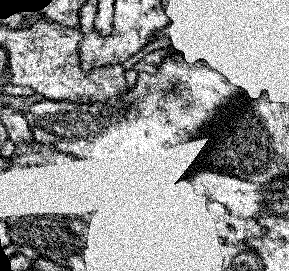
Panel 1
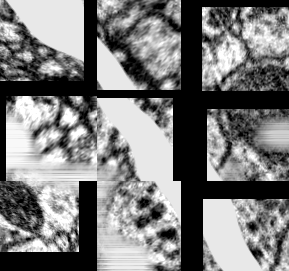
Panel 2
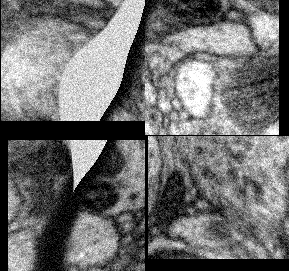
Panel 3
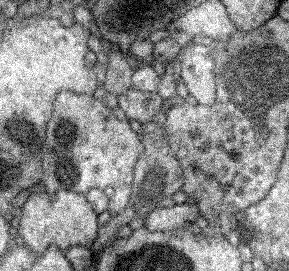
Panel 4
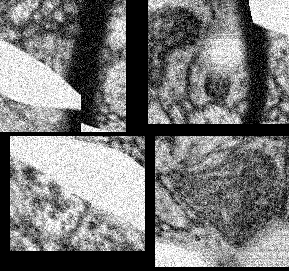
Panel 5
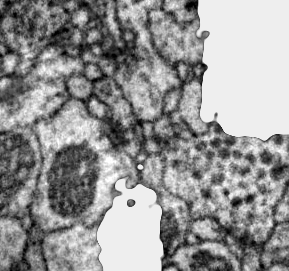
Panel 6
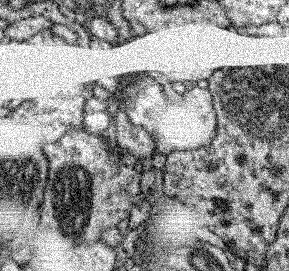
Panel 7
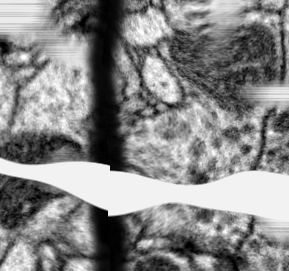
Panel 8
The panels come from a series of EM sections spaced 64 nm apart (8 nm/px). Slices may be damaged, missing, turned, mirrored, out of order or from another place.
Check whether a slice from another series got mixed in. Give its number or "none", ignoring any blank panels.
1

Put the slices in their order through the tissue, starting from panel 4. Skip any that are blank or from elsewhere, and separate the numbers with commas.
4, 3, 5, 8, 7, 2, 6

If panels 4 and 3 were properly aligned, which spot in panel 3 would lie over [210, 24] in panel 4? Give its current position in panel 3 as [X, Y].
[224, 45]

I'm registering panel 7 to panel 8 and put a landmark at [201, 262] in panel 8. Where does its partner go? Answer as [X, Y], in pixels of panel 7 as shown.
[235, 265]

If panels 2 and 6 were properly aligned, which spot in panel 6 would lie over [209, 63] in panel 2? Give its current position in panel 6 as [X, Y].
[190, 47]

